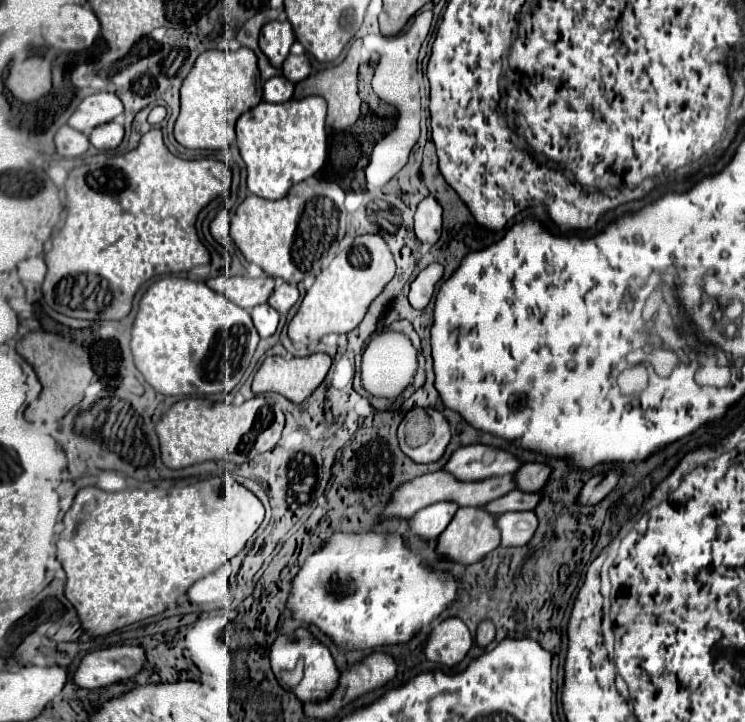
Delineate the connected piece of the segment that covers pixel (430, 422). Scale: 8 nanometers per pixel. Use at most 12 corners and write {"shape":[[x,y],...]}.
{"shape":[[432,409],[406,415],[400,449],[416,463],[438,461],[450,423]]}

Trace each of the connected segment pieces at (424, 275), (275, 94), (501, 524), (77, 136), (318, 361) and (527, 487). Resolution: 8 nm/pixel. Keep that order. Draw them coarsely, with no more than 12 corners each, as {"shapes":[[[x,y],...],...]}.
{"shapes":[[[440,263],[428,265],[410,285],[410,305],[424,309],[444,277]],[[284,75],[264,83],[264,99],[284,103],[292,97],[294,83]],[[534,511],[502,513],[502,547],[526,545],[538,527]],[[62,125],[56,133],[60,157],[88,151],[88,135]],[[268,357],[254,393],[302,403],[324,381],[332,359]],[[526,463],[514,477],[520,491],[540,491],[552,467]]]}

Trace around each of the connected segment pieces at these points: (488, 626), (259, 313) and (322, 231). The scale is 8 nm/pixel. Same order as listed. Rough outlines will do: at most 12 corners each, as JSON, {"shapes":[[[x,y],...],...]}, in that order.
{"shapes":[[[482,621],[476,631],[476,645],[488,647],[494,639],[494,625]],[[270,305],[250,311],[260,337],[274,335],[280,319]],[[310,177],[248,195],[232,239],[296,285],[334,243],[344,189]]]}

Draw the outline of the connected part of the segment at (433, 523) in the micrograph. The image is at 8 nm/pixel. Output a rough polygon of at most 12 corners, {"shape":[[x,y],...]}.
{"shape":[[458,503],[430,505],[410,519],[412,531],[434,539],[448,527]]}

